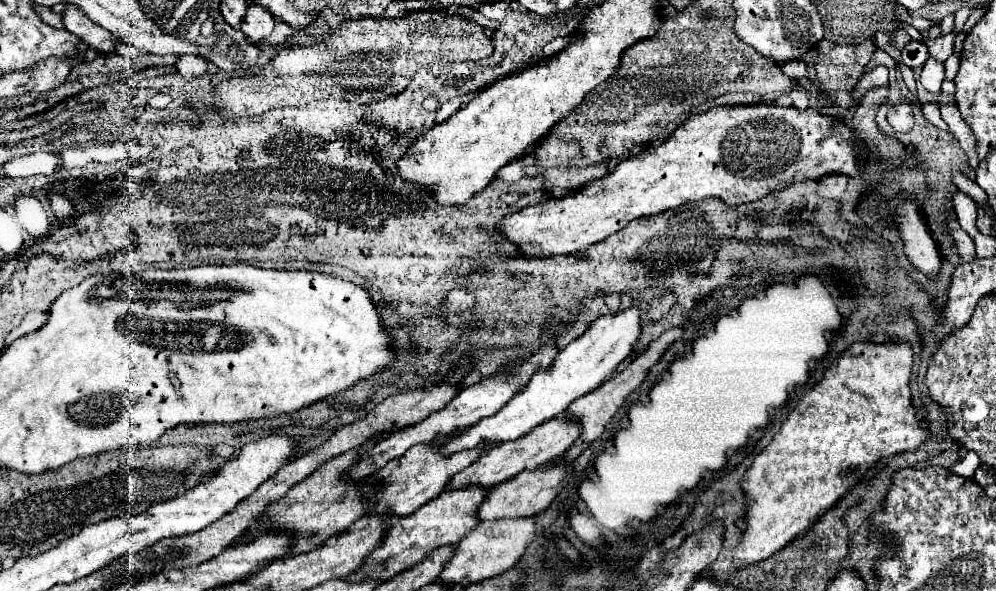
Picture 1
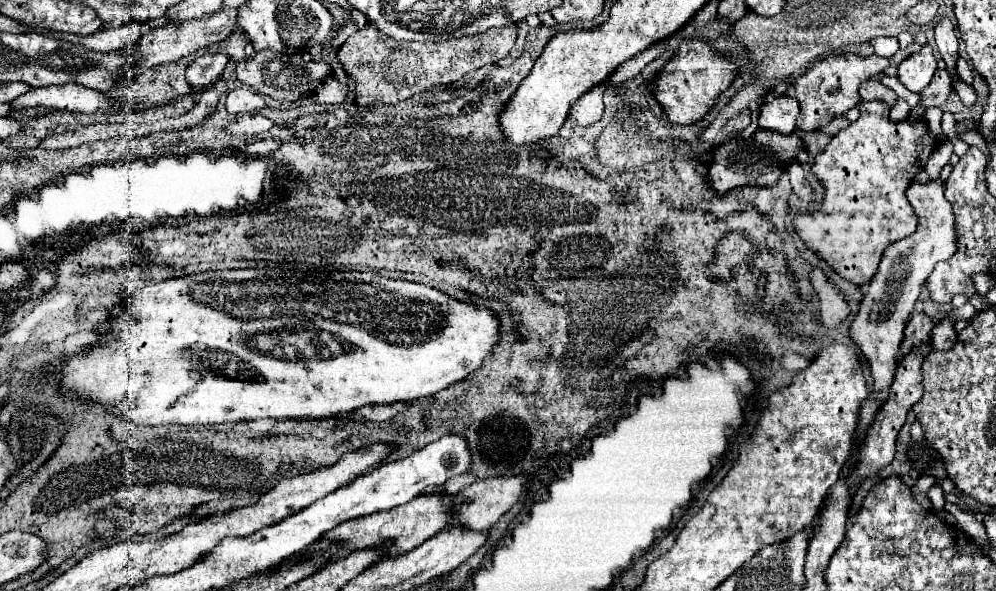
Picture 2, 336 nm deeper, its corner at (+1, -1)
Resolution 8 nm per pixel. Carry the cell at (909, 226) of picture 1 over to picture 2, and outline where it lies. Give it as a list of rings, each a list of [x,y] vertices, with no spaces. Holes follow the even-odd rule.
[[[918,313],[918,315],[912,315],[908,325],[906,325],[906,331],[904,331],[904,341],[902,341],[902,351],[908,353],[914,345],[918,345],[924,353],[928,353],[928,337],[930,337],[930,329],[934,327],[934,321],[924,315],[924,313]]]

